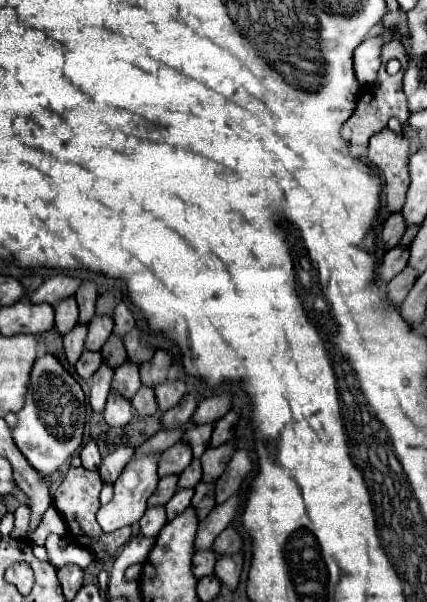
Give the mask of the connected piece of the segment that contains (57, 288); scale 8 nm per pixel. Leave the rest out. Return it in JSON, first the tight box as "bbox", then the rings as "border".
{"bbox":[30,274,80,306],"border":[[[58,274],[58,276],[52,276],[48,278],[32,296],[30,296],[30,302],[32,304],[50,304],[50,306],[56,306],[56,302],[68,298],[68,296],[74,296],[74,292],[78,290],[80,286],[80,280],[76,278],[70,278],[70,276],[64,276],[64,274]]]}

